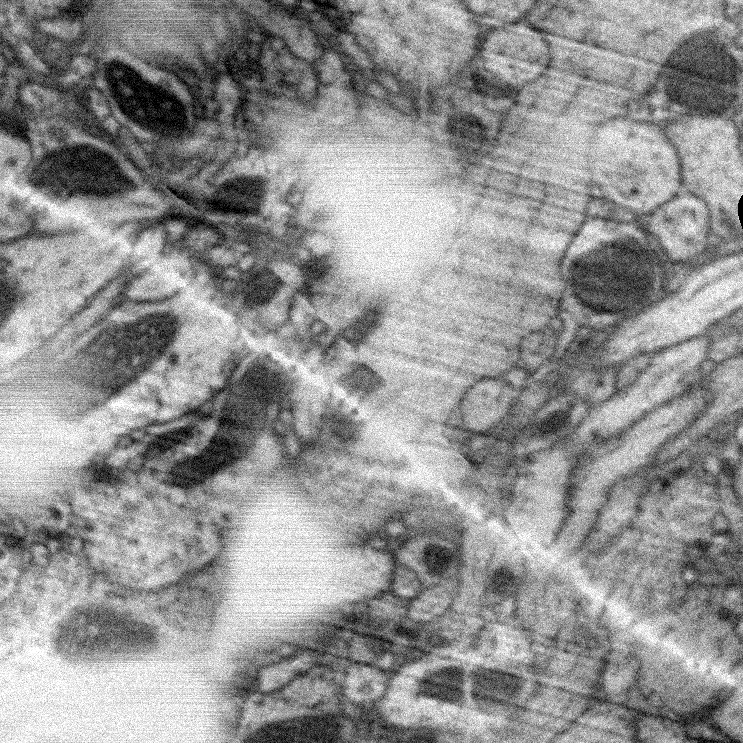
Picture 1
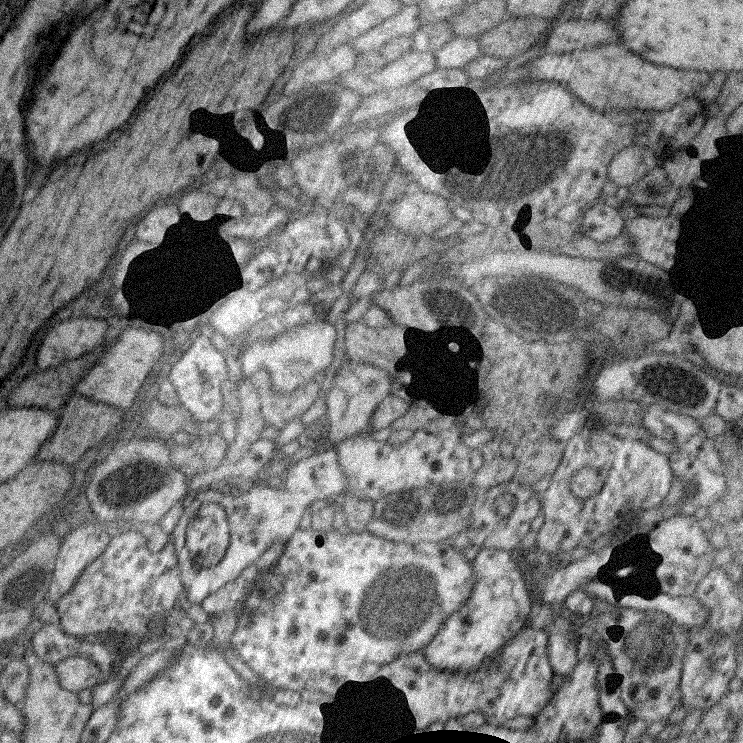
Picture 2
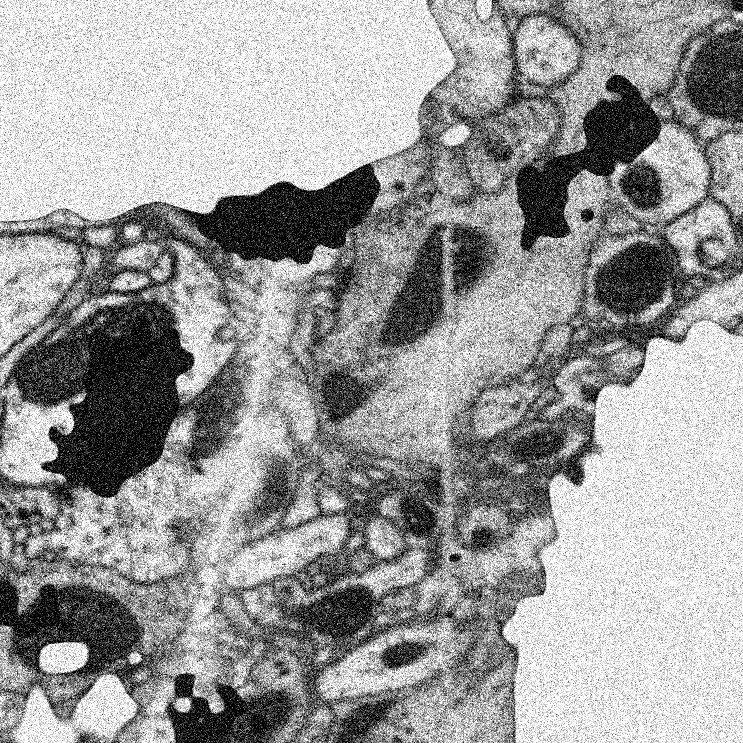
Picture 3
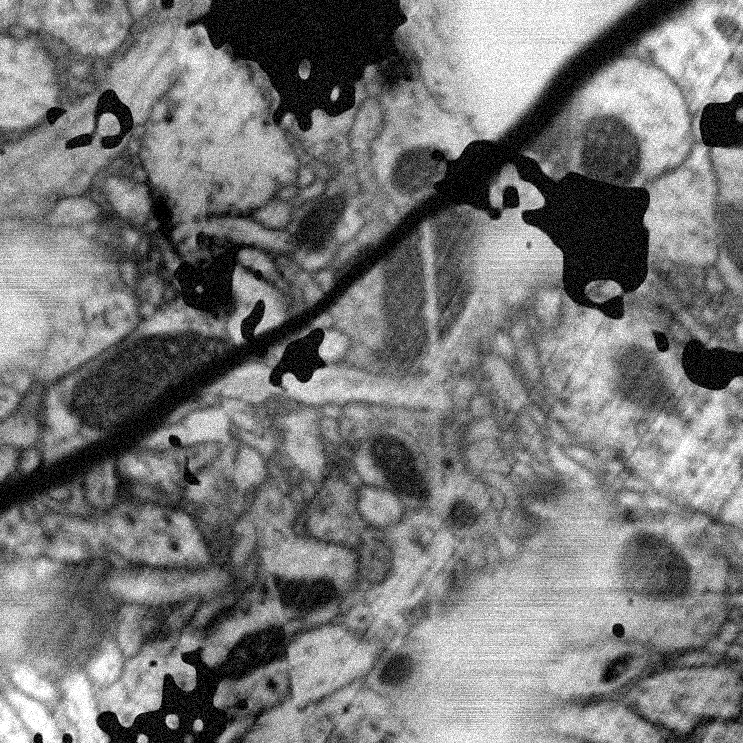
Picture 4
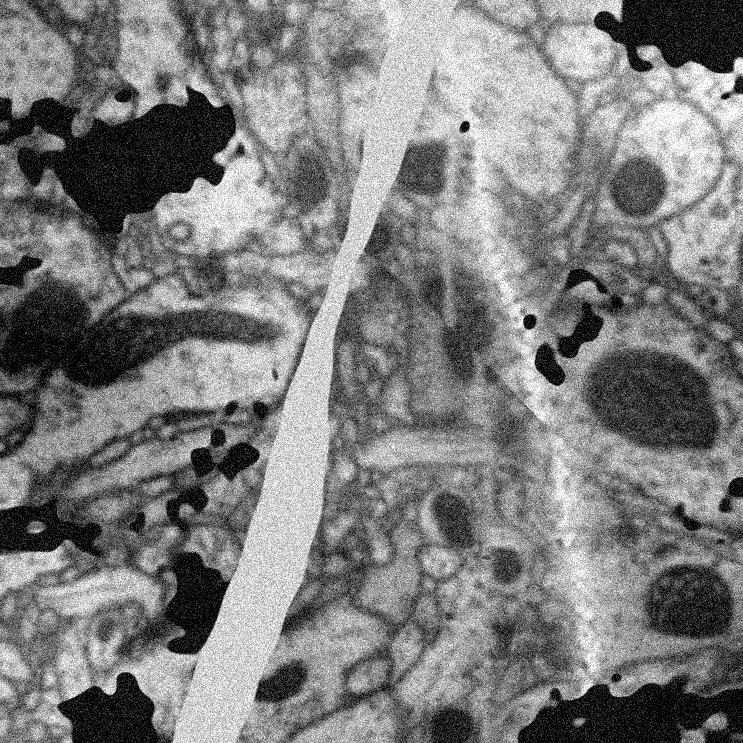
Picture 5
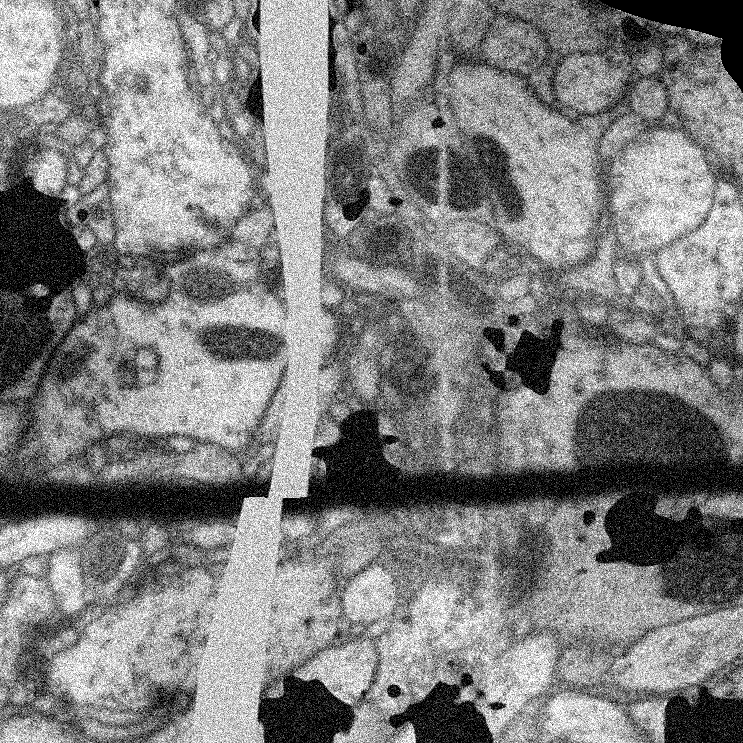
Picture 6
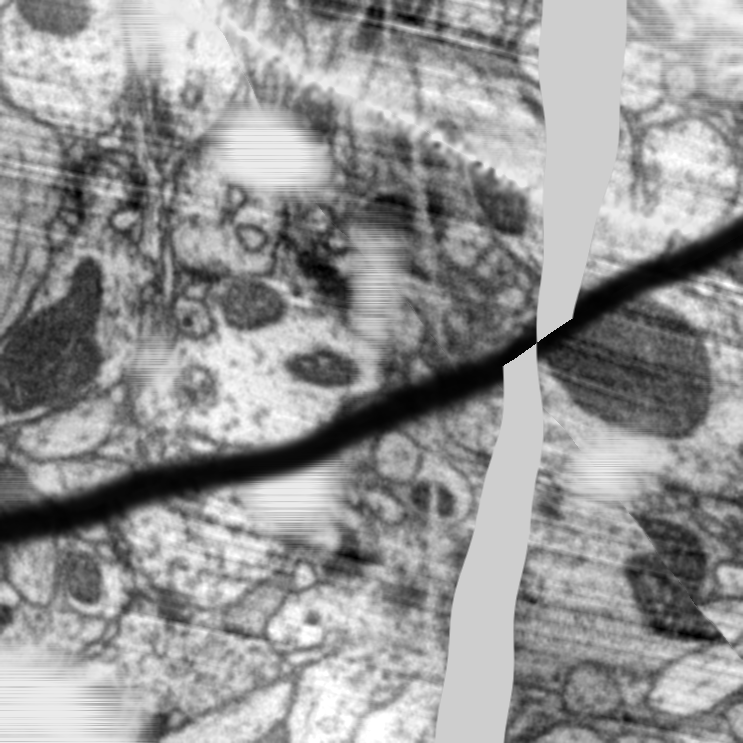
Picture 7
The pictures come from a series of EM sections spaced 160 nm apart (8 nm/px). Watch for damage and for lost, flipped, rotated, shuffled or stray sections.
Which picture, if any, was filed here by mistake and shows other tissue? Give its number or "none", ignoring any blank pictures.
2

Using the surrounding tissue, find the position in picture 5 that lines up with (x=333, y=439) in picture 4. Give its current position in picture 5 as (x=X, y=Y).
(x=392, y=506)

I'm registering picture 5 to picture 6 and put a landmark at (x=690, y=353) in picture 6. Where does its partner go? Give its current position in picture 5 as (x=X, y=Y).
(x=685, y=304)

